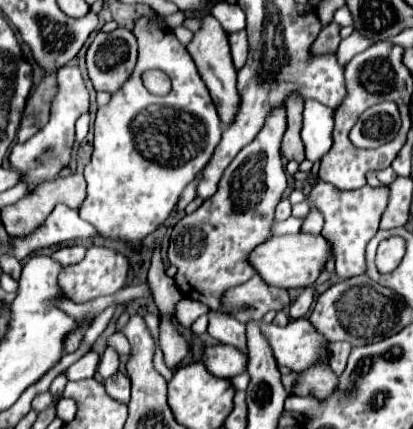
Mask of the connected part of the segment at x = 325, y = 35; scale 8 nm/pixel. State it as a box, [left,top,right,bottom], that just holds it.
[313,22,341,54]

